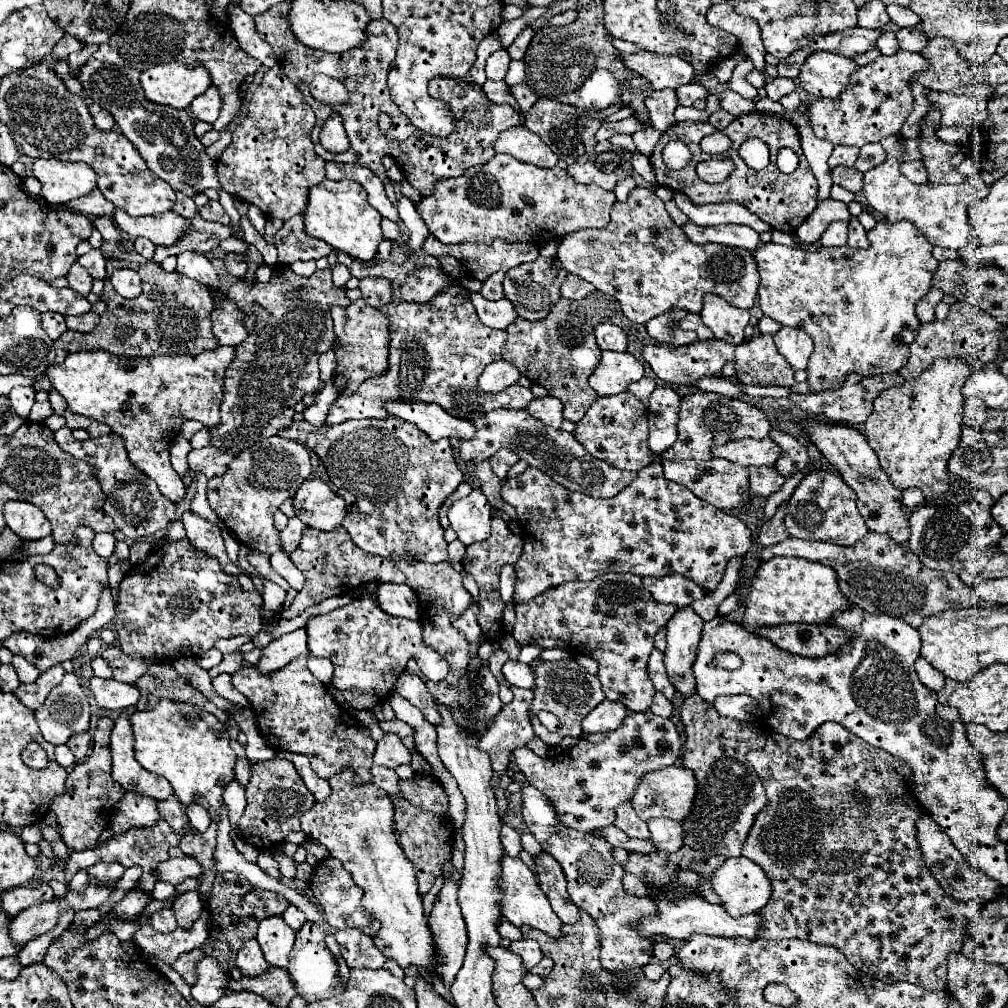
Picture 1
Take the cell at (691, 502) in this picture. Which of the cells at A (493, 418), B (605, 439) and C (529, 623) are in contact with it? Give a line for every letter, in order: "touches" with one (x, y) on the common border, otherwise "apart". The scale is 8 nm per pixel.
A: touches (579, 491)
B: touches (644, 467)
C: touches (559, 585)

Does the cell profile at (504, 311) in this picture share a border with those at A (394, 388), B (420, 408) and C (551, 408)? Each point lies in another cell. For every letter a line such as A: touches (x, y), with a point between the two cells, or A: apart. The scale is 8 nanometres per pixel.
A: touches (479, 317)
B: apart
C: apart

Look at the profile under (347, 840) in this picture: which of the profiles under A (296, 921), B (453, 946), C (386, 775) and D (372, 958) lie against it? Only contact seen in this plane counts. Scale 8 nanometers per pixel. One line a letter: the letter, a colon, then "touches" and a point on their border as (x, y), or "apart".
A: apart
B: touches (433, 943)
C: touches (381, 788)
D: touches (378, 948)

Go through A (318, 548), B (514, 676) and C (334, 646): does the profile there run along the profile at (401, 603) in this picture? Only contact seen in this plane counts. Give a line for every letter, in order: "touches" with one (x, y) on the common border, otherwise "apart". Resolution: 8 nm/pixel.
A: touches (392, 582)
B: apart
C: touches (397, 615)

